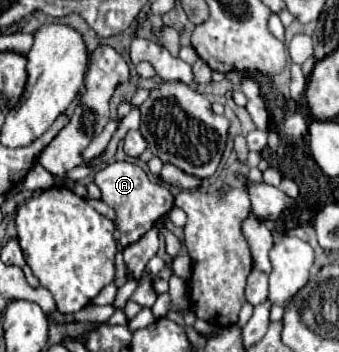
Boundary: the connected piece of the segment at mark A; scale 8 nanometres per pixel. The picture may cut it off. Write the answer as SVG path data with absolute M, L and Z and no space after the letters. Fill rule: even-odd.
M113 162L113 164L107 164L105 168L97 170L95 184L101 190L101 200L105 204L109 204L117 214L119 242L123 246L137 242L161 216L165 216L173 208L171 192L167 188L163 188L161 184L153 184L149 180L149 176L131 162Z

